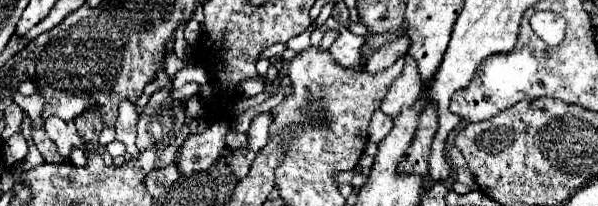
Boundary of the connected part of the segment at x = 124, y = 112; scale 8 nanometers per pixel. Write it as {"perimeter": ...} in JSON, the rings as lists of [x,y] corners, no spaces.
{"perimeter":[[[127,100],[121,102],[115,130],[117,130],[117,140],[125,144],[129,156],[139,156],[139,148],[135,146],[137,120],[139,120],[139,116],[137,116],[137,112],[135,112],[135,106],[133,106],[131,102],[127,102]]]}

